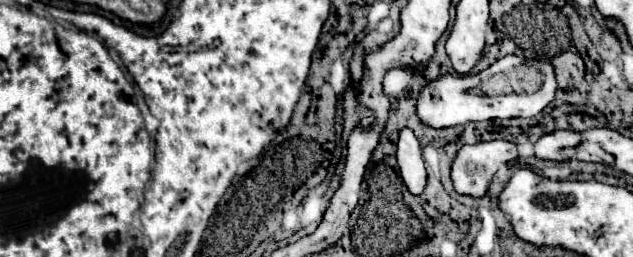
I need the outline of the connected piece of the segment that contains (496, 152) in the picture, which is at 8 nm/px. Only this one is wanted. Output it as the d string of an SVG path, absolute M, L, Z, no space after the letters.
M485 141L461 147L451 169L455 191L475 199L485 197L497 169L513 159L517 159L517 147L509 141Z

